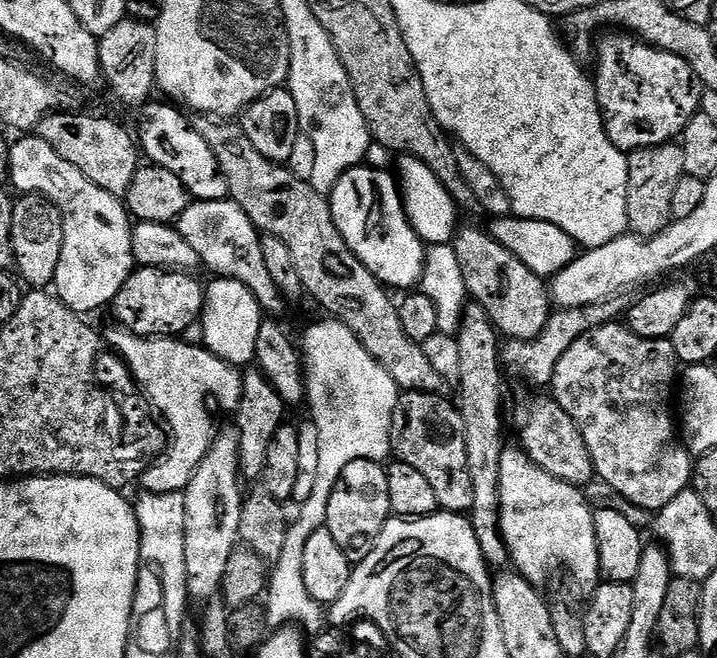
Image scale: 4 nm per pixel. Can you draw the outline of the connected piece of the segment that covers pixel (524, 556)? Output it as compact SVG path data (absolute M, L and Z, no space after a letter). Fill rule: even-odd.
M508 446L505 447L502 454L502 474L500 475L500 532L504 536L504 541L508 546L508 555L513 561L524 560L522 565L523 571L528 574L532 572L540 572L540 576L544 580L548 580L556 571L561 568L562 571L568 572L568 580L572 583L572 588L576 592L581 592L584 598L591 597L595 592L599 584L602 583L602 577L600 575L600 562L598 552L598 534L594 530L594 508L589 503L585 493L581 491L577 485L567 484L562 482L558 478L554 478L554 474L548 474L546 470L542 470L532 460L528 459L528 456L519 447Z

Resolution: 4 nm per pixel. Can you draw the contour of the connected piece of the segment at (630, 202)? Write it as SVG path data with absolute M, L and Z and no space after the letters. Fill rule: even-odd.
M679 143L663 144L653 148L640 148L627 153L628 158L628 193L626 194L626 214L628 227L637 236L645 238L657 236L672 223L671 202L674 189L684 177L686 161Z

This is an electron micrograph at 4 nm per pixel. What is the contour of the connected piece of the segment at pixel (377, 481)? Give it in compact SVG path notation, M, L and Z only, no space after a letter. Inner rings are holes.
M355 460L342 470L342 478L338 478L334 494L330 494L324 527L330 530L334 542L338 542L342 554L346 554L353 565L358 565L370 554L370 550L376 548L378 538L392 515L387 467L379 460Z

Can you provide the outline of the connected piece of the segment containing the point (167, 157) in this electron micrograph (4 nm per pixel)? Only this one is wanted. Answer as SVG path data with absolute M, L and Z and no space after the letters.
M149 102L143 105L138 112L140 115L138 144L143 155L151 163L170 170L170 174L178 174L178 178L182 178L182 182L188 187L188 193L191 194L193 200L229 199L228 183L224 177L224 171L220 169L218 158L214 150L210 150L206 138L198 134L195 123L191 119L187 120L179 112L181 109L175 103L156 103Z

